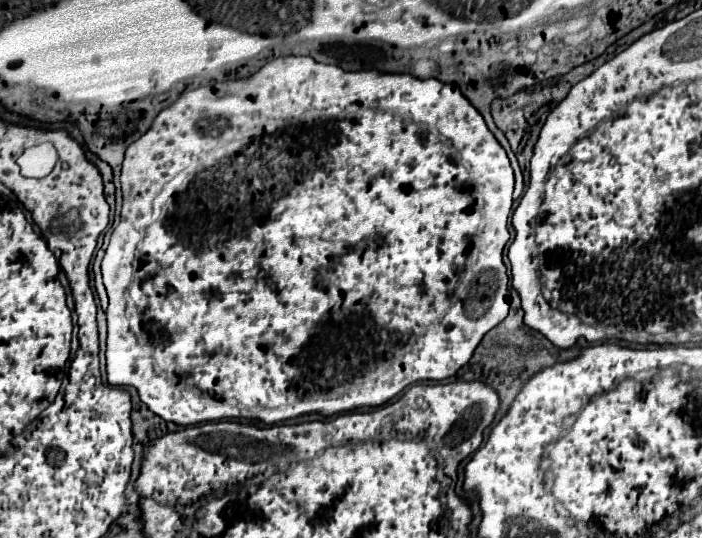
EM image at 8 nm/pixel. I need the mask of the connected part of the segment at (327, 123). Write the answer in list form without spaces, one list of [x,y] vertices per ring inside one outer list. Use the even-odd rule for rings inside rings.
[[[287,56],[267,62],[251,78],[221,84],[219,92],[211,88],[191,90],[161,110],[151,128],[125,152],[121,170],[121,222],[113,230],[101,262],[101,276],[109,294],[107,380],[113,386],[135,386],[141,402],[145,402],[149,410],[179,426],[223,418],[257,418],[271,426],[311,412],[333,416],[363,406],[381,406],[409,384],[451,378],[469,362],[481,338],[495,328],[509,310],[503,248],[509,242],[507,224],[513,204],[513,184],[509,158],[489,132],[483,116],[455,84],[443,84],[437,78],[421,80],[411,74],[385,74],[377,70],[347,72],[333,64],[315,62],[311,56]],[[201,124],[209,124],[209,128],[217,132],[209,160],[197,160],[197,148],[193,148],[193,144],[201,140]],[[173,168],[183,168],[185,182],[175,186],[171,196],[161,196],[157,204],[157,188],[169,184],[165,178],[173,176]]]

